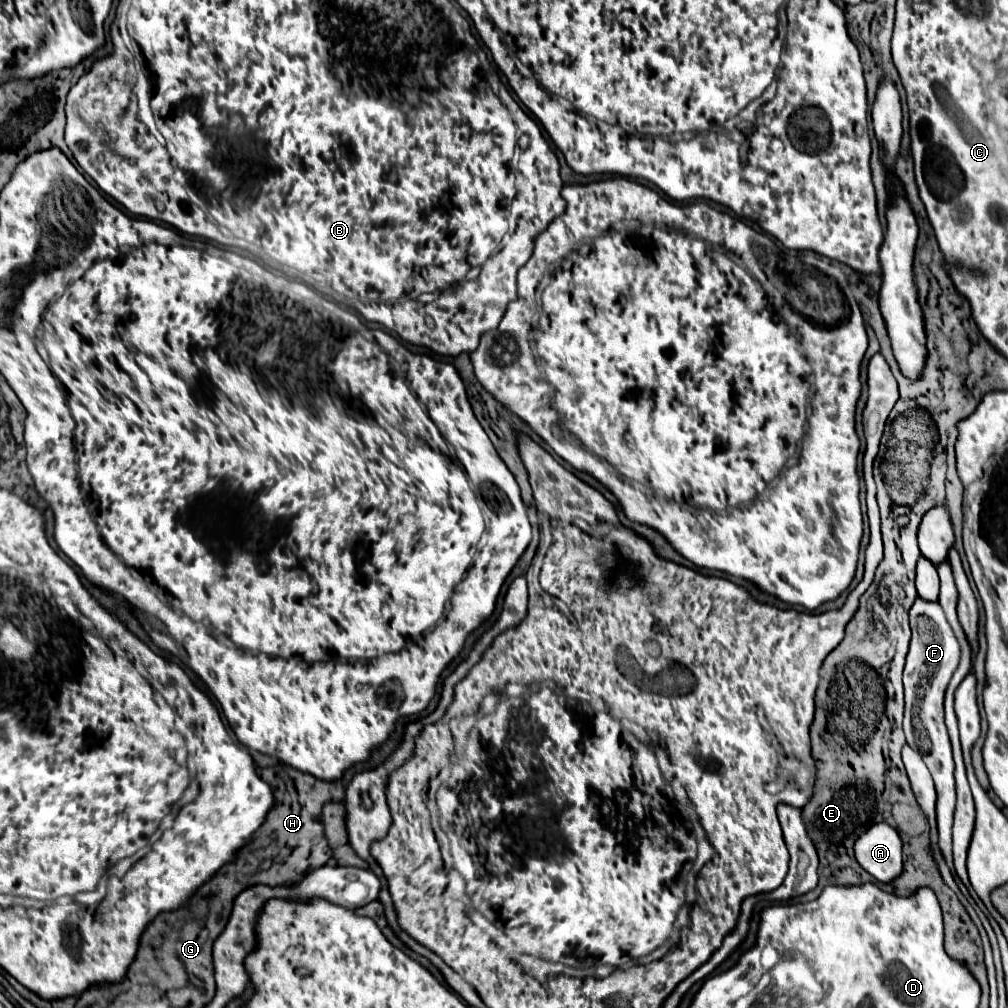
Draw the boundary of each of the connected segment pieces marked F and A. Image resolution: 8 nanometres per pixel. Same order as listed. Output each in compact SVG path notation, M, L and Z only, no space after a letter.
M917 598L915 604L909 610L911 618L911 646L905 662L903 672L903 686L905 686L905 722L909 722L907 736L909 740L915 740L915 746L919 754L923 756L923 762L927 764L935 788L937 788L937 826L939 826L939 848L947 860L947 864L953 868L951 858L951 820L955 812L955 762L951 754L951 742L947 734L947 726L943 722L943 694L951 680L953 670L959 664L959 644L953 636L951 626L945 620L945 614L939 606L939 602L927 602Z
M873 824L855 842L857 862L879 882L891 882L901 874L903 842L889 824Z

